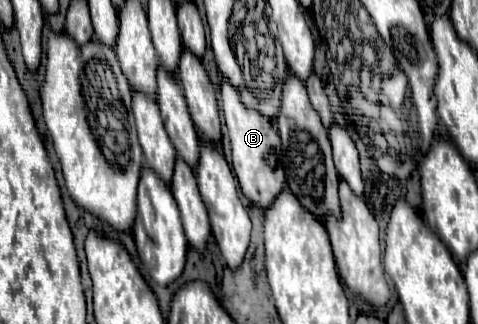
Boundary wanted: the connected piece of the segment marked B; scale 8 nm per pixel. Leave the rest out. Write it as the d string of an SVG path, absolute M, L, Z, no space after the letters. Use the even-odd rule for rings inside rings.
M224 80L220 84L220 92L222 92L222 110L224 110L224 120L228 126L228 134L230 134L230 144L232 144L232 168L234 174L238 178L240 190L242 194L256 206L260 208L268 208L268 204L274 202L274 198L280 194L280 190L284 188L284 172L280 166L272 166L268 162L268 154L278 152L276 146L280 142L278 132L274 130L272 122L266 120L260 112L256 110L248 110L242 102L240 96L236 92L236 88Z

